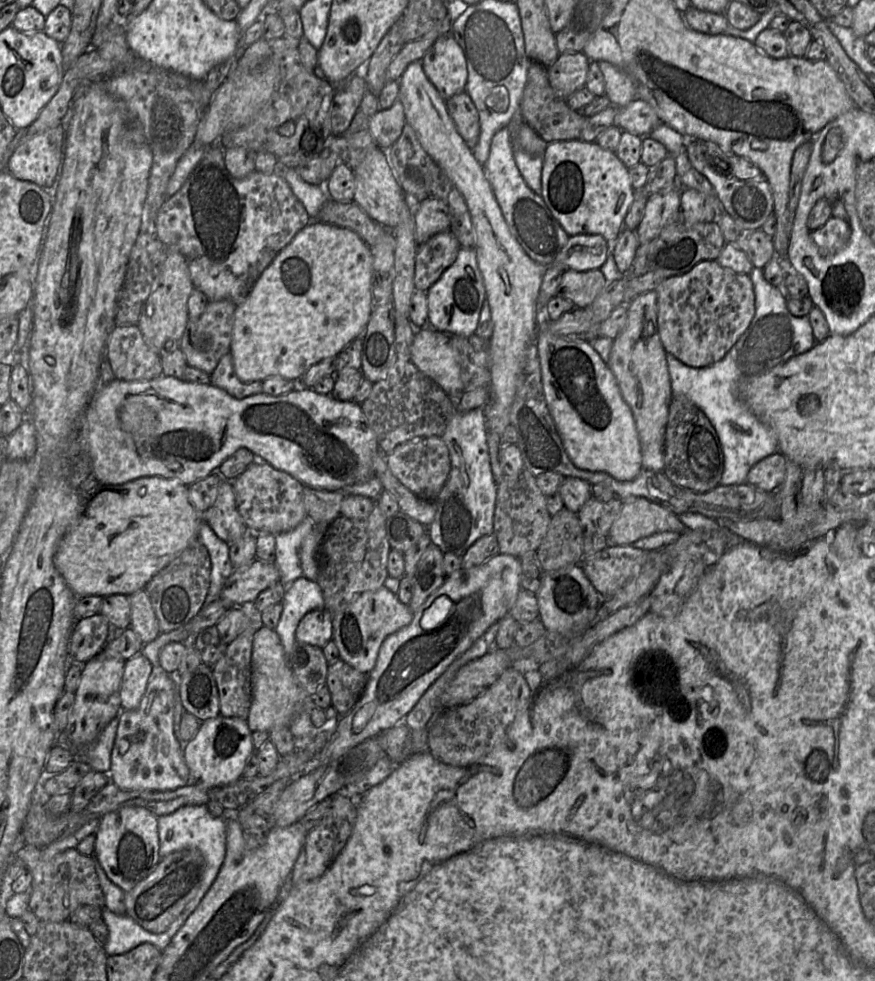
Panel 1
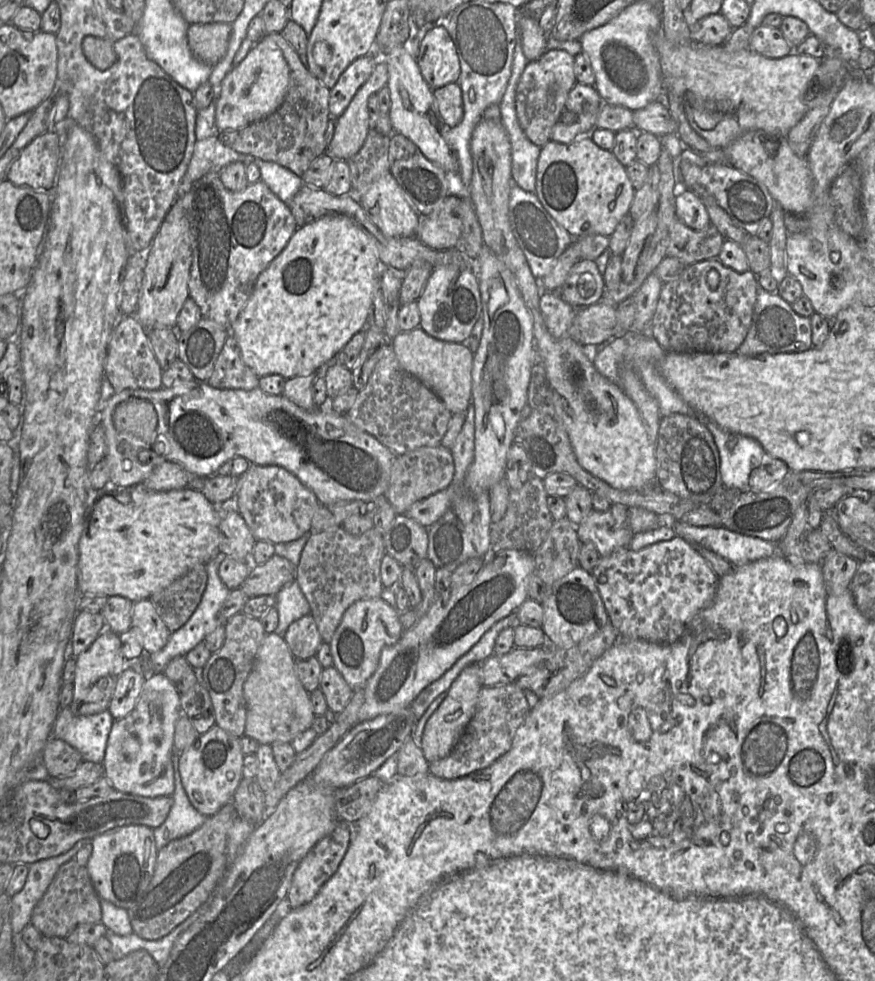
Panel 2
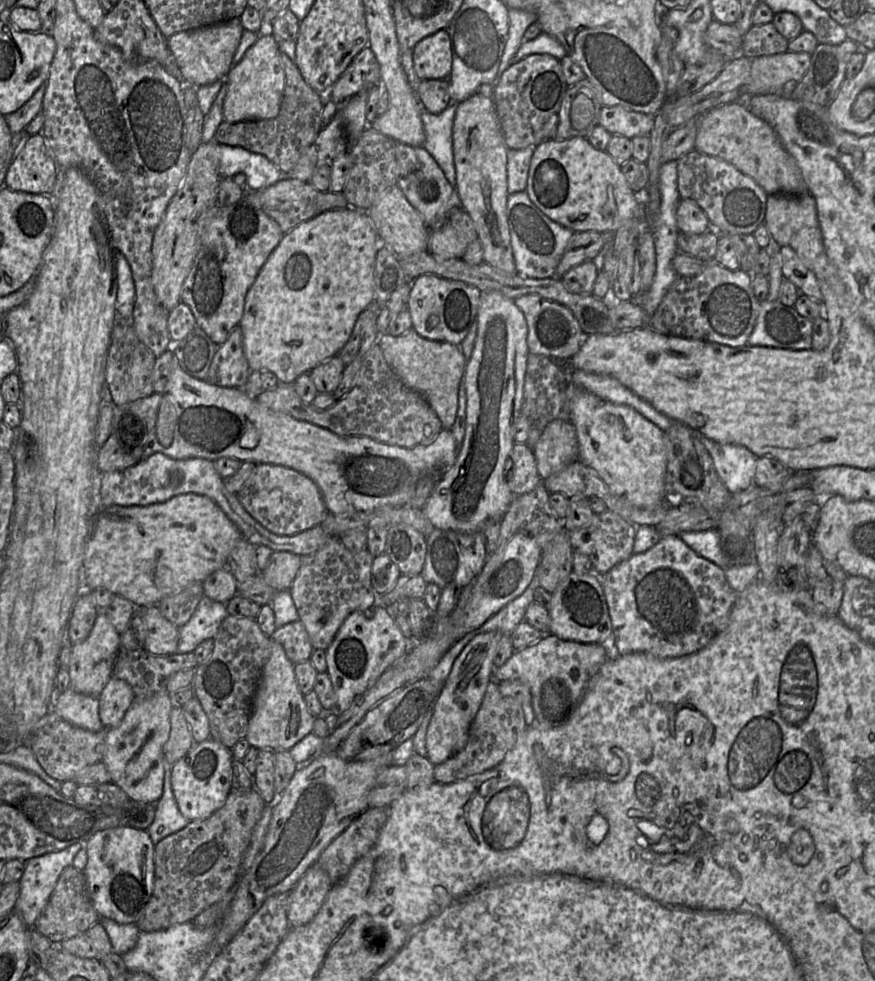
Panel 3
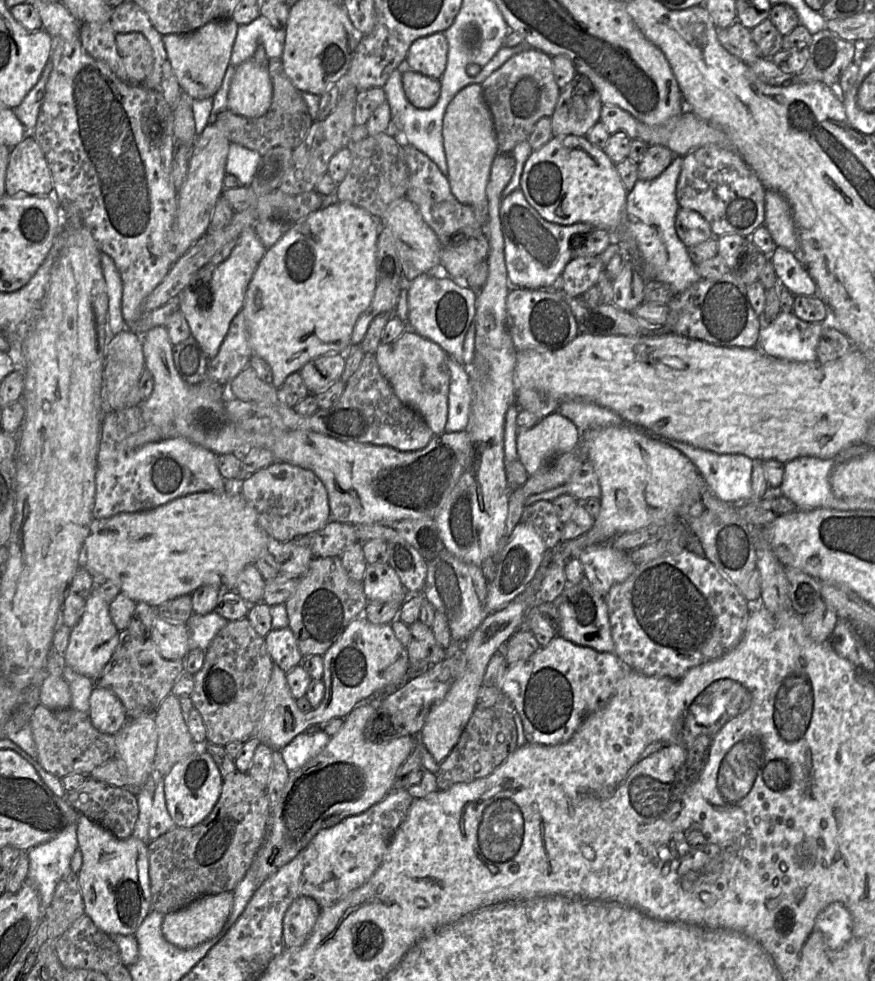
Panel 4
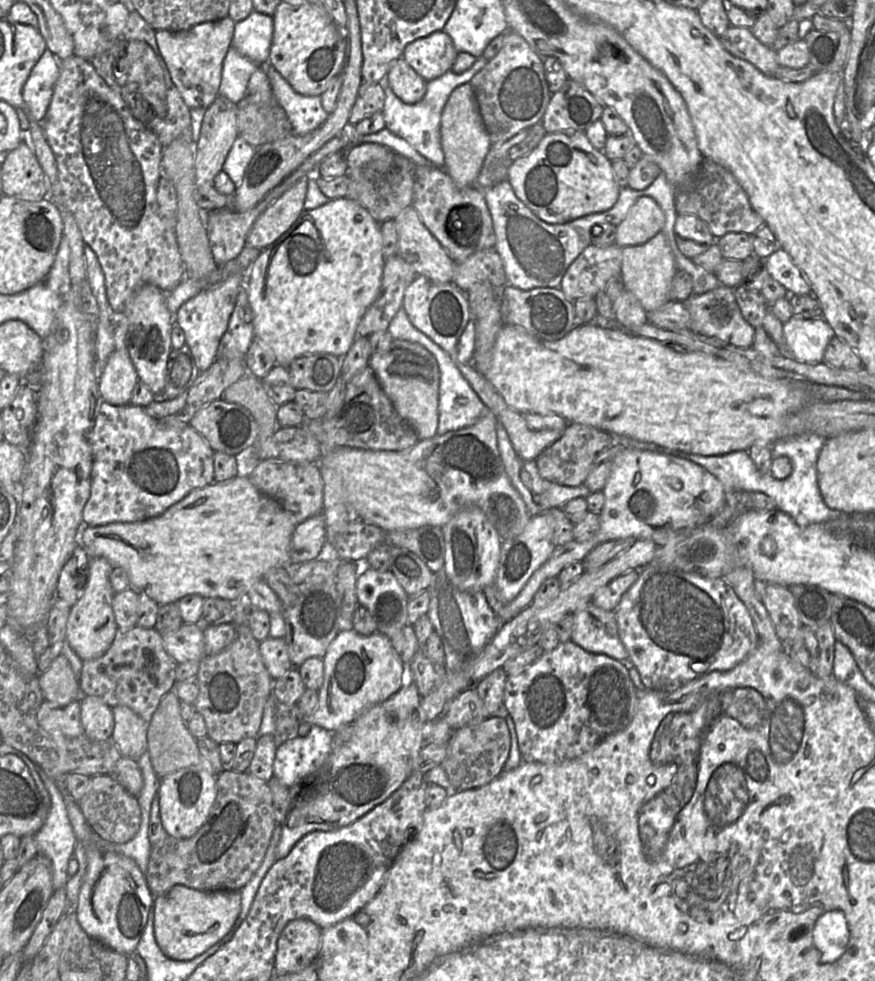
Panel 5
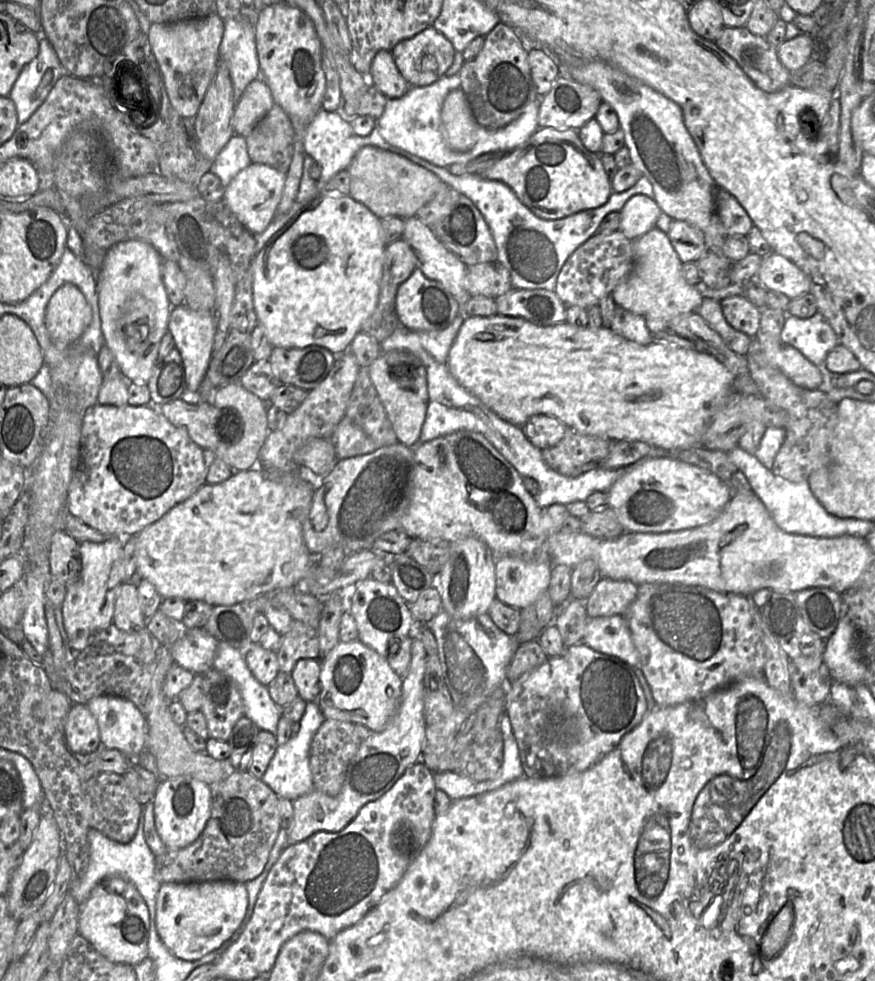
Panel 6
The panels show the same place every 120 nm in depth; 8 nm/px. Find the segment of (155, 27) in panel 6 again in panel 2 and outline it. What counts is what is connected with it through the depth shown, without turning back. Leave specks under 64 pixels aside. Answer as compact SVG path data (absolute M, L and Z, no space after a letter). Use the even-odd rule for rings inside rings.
M224 22L190 24L187 41L193 55L212 66L225 55L232 24Z

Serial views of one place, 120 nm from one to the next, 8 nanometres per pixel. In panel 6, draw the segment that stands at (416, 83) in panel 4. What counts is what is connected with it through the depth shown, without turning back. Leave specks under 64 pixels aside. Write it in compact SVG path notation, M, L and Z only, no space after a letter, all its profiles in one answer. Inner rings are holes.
M388 50L377 52L371 63L368 80L389 99L402 97L411 87L399 72Z

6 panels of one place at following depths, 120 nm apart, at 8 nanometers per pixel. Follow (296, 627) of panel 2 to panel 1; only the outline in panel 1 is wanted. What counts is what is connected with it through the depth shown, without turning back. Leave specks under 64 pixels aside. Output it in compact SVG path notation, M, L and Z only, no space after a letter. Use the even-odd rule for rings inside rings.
M324 609L306 613L295 630L295 641L323 648L333 638L332 614Z

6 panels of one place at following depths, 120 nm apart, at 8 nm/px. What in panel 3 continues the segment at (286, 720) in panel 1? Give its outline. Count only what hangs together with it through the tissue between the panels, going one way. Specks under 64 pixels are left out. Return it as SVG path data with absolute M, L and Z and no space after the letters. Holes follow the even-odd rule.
M270 638L270 655L263 667L252 699L246 740L250 746L272 752L289 751L312 732L315 718L308 710L294 673L294 664L286 656L283 646Z

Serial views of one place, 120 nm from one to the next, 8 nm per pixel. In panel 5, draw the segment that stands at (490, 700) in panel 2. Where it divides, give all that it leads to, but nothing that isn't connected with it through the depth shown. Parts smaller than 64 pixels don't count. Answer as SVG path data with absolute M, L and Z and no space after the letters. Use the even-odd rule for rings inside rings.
M487 717L480 723L466 725L453 732L441 766L455 791L475 789L490 783L502 773L510 747L511 735L505 718Z

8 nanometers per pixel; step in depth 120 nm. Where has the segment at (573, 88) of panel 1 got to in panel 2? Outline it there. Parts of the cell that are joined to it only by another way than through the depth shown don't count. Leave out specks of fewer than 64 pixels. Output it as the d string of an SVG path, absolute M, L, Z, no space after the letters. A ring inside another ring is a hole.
M549 50L539 59L527 63L515 93L516 115L527 138L539 147L550 141L552 128L565 110L569 92L577 83L574 72L575 56L564 50Z

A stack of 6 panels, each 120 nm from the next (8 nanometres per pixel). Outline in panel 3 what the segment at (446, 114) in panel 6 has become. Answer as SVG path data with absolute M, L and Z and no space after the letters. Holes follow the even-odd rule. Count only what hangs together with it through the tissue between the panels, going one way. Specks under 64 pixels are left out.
M480 92L472 94L462 101L455 113L452 130L453 159L456 173L455 190L464 208L474 222L478 239L483 247L484 262L509 274L517 274L510 241L510 231L507 217L507 151L504 136L498 120L492 98Z

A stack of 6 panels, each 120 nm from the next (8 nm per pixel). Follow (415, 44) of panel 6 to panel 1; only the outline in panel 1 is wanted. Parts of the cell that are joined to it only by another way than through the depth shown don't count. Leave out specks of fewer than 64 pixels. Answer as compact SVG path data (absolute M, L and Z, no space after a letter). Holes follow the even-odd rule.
M450 32L443 33L436 39L420 63L426 77L445 101L466 92L466 60Z

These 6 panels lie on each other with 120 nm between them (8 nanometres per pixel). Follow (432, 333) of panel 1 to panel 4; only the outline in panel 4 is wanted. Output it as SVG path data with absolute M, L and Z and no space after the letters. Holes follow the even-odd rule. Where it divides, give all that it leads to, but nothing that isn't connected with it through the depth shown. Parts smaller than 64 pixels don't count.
M407 329L395 341L380 343L375 357L381 374L391 385L399 400L415 410L434 435L444 432L448 417L450 373L448 354L436 343Z

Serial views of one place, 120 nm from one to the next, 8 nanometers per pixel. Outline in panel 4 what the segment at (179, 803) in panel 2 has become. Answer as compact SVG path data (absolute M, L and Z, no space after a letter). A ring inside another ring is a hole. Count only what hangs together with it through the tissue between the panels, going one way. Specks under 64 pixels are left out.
M152 772L148 780L136 789L138 819L131 836L145 843L153 841L162 834L177 827L166 808L163 777L158 773Z

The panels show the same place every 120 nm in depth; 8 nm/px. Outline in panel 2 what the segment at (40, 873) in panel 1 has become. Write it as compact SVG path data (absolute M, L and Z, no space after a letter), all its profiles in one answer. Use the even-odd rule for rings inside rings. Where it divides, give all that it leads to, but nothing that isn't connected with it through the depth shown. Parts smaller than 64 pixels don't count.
M74 858L59 867L46 892L35 905L31 917L31 923L43 937L58 938L66 938L80 924L100 921L100 898L93 887L86 865L80 865Z

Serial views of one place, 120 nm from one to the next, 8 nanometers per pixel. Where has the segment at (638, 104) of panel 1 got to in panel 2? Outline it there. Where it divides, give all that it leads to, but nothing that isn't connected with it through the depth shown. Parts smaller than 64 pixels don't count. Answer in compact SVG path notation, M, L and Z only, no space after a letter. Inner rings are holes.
M662 101L651 102L644 108L634 111L633 121L636 132L649 132L658 137L677 134L676 123Z

